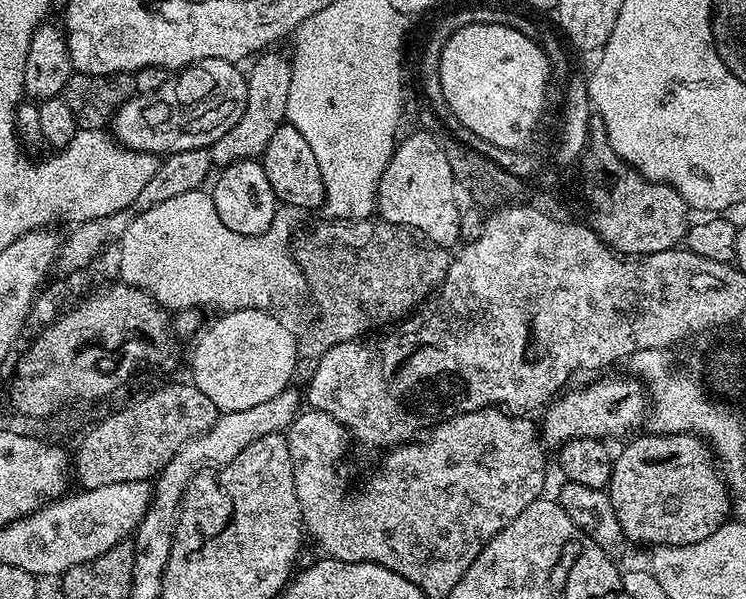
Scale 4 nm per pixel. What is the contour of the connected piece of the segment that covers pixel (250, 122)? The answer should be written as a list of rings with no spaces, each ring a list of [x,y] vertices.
[[[268,50],[255,57],[250,71],[247,73],[248,89],[246,90],[247,110],[242,118],[210,149],[213,165],[227,166],[239,160],[255,160],[263,157],[270,138],[274,138],[274,130],[285,123],[288,111],[286,102],[290,98],[290,82],[292,81],[292,61],[280,50]]]

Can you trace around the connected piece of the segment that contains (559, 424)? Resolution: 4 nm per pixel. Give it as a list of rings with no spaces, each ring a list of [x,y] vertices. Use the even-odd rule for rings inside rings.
[[[637,373],[632,379],[608,378],[572,392],[565,391],[546,409],[544,420],[540,422],[541,439],[545,445],[558,448],[567,441],[578,437],[609,439],[620,436],[639,423],[642,424],[649,413],[651,392],[647,377]]]

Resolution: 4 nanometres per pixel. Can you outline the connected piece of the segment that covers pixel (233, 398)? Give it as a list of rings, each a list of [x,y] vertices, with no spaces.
[[[240,308],[237,312],[217,315],[212,325],[205,327],[195,337],[196,349],[192,352],[191,383],[195,384],[221,413],[248,410],[261,402],[270,402],[281,395],[280,392],[292,380],[296,372],[296,336],[271,311],[262,308]]]

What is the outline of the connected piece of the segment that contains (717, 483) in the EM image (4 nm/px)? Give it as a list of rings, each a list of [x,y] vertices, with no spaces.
[[[673,432],[647,435],[630,441],[620,453],[615,453],[606,487],[625,539],[633,545],[647,546],[690,546],[694,542],[702,542],[702,538],[714,534],[714,530],[723,526],[730,516],[728,485],[724,483],[708,445],[693,435]]]

